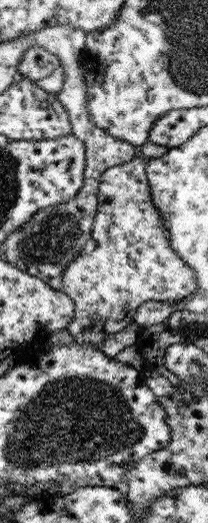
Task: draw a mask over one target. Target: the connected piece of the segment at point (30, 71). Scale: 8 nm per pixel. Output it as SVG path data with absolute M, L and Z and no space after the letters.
M33 44L18 63L19 76L35 81L50 76L59 68L58 57L37 44Z

